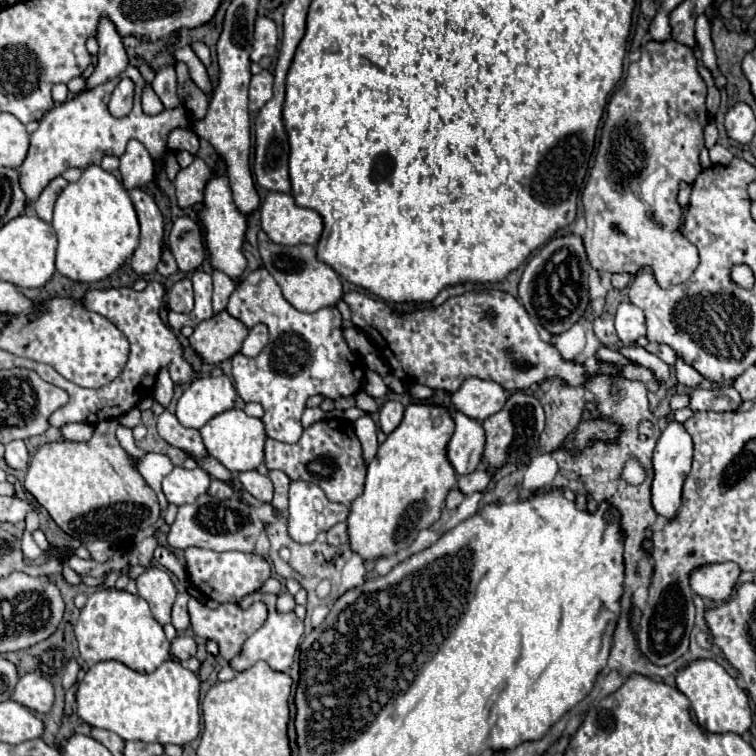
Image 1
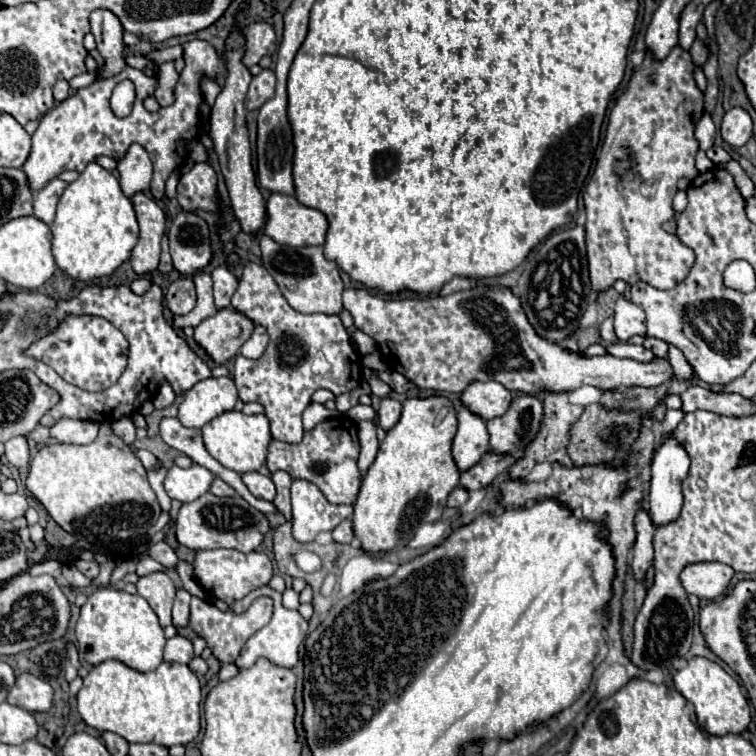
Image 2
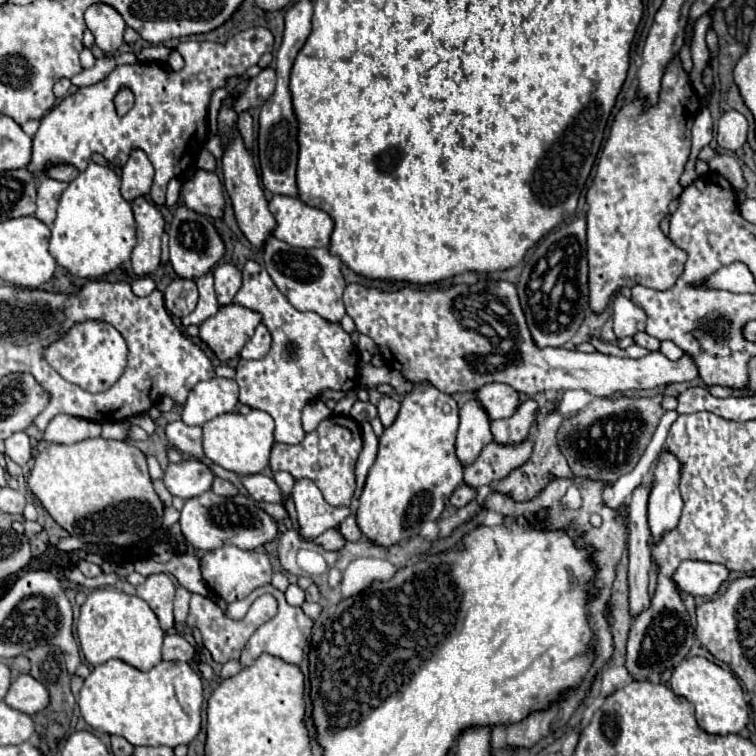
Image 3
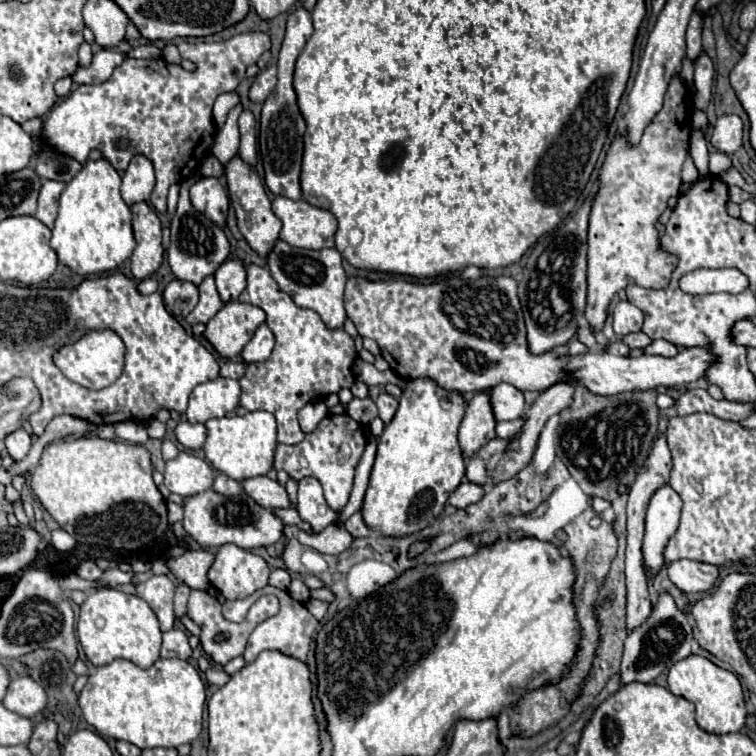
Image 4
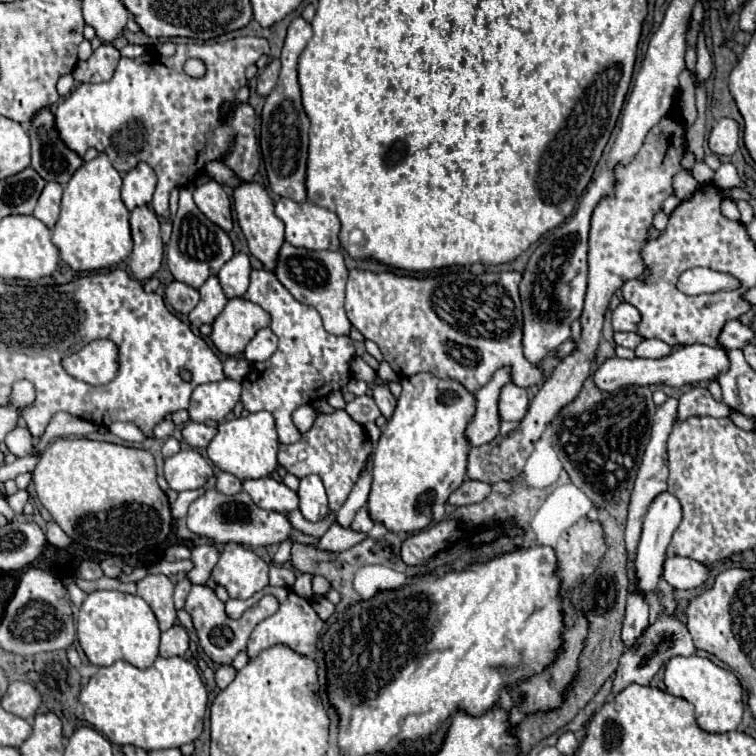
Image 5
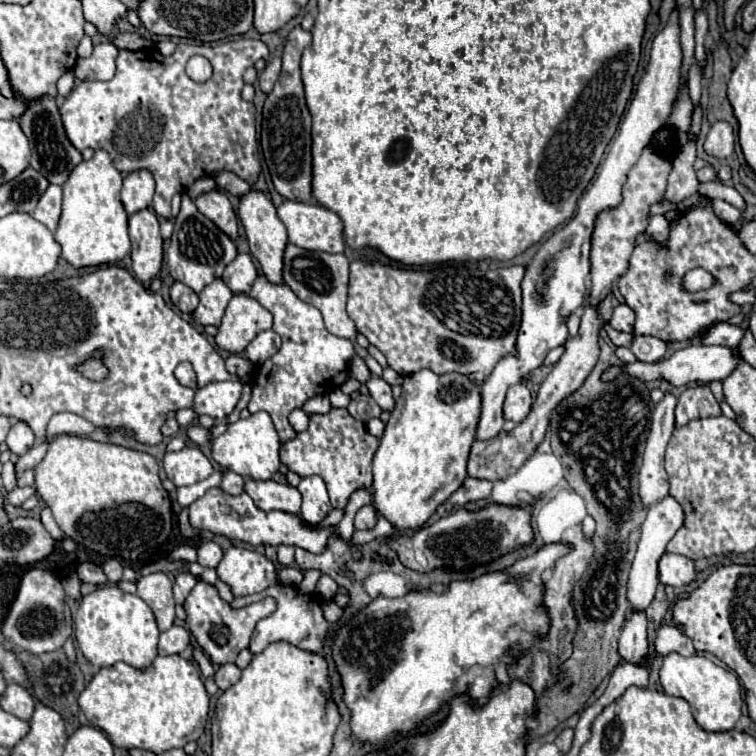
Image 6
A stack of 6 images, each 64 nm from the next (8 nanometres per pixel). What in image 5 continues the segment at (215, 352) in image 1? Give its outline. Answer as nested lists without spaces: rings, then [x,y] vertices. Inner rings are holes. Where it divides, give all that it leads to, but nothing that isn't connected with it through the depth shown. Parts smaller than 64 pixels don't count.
[[[244,298],[228,300],[222,314],[212,322],[210,340],[226,356],[238,356],[254,334],[270,324],[270,314]]]

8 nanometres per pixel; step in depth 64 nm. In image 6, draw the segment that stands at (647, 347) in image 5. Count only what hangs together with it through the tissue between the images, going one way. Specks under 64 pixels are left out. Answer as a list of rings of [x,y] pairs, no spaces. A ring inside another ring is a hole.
[[[634,336],[632,352],[642,362],[656,362],[666,354],[668,346],[660,338],[654,336]]]

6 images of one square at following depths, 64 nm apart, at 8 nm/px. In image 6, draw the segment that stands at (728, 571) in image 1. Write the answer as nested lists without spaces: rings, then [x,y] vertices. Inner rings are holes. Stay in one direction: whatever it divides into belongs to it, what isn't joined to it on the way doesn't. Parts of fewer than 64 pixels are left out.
[[[664,554],[660,558],[660,582],[668,586],[688,586],[696,580],[694,560],[680,554]]]

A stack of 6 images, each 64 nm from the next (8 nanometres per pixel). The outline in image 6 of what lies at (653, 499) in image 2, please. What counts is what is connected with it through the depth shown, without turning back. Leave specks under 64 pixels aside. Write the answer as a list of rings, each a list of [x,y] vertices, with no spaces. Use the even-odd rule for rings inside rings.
[[[666,496],[648,508],[648,516],[640,526],[640,542],[638,542],[638,550],[636,550],[632,570],[630,570],[630,578],[628,578],[630,610],[646,610],[650,606],[654,592],[656,592],[656,586],[660,582],[658,580],[658,560],[666,552],[666,544],[672,540],[672,536],[682,526],[682,522],[684,522],[682,506],[672,496]]]

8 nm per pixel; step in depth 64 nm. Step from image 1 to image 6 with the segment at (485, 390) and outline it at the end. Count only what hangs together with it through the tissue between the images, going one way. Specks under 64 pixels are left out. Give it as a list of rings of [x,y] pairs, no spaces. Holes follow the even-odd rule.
[[[524,384],[510,386],[506,392],[506,400],[504,400],[504,420],[522,422],[526,414],[530,412],[530,406],[532,406],[530,390]]]

